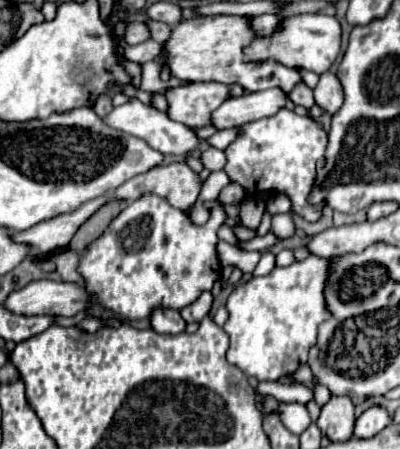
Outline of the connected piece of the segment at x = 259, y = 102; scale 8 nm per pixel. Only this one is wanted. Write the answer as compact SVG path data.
M274 89L230 97L212 113L212 125L222 131L240 127L242 123L250 123L254 119L264 119L276 115L276 111L284 107L284 101L286 95Z

